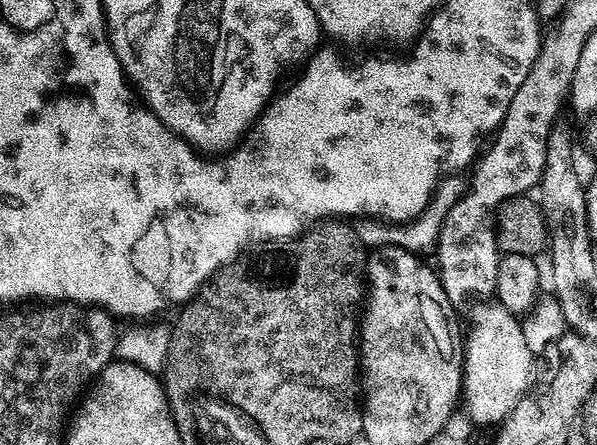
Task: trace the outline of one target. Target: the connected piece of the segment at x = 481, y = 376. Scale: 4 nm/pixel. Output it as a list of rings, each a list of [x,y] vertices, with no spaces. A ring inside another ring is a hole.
[[[501,306],[486,308],[464,342],[462,389],[472,391],[470,403],[478,426],[501,425],[522,397],[531,391],[534,380],[536,354],[524,342],[521,319]]]

